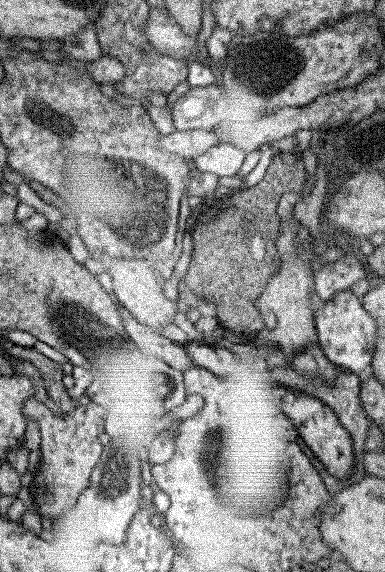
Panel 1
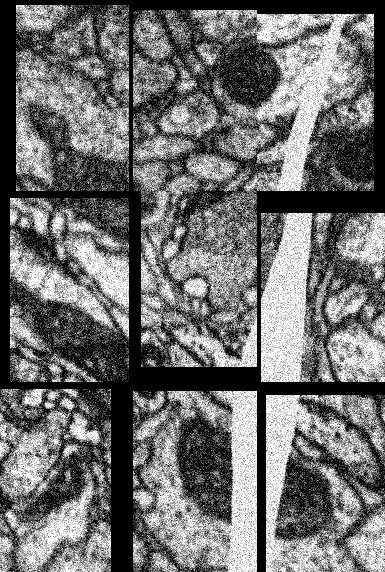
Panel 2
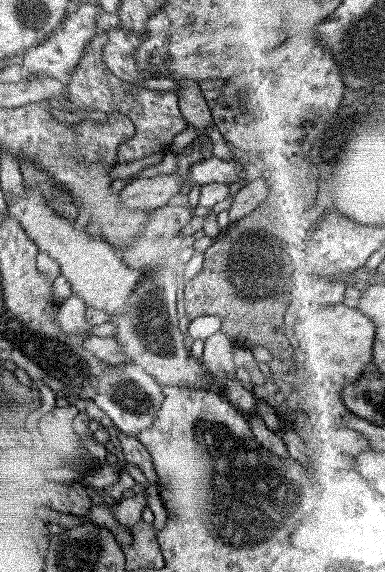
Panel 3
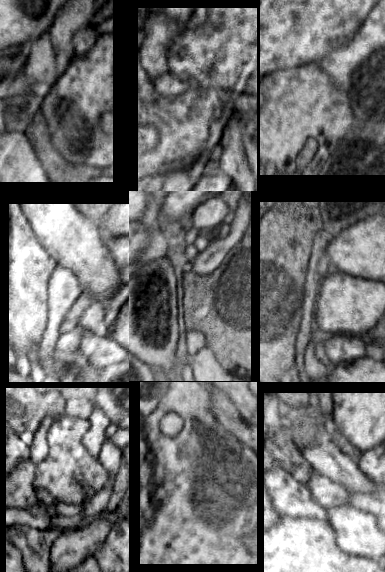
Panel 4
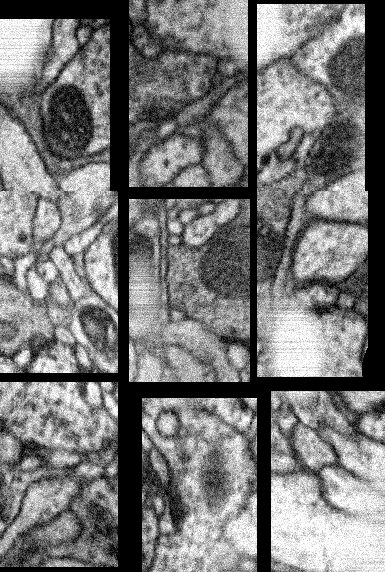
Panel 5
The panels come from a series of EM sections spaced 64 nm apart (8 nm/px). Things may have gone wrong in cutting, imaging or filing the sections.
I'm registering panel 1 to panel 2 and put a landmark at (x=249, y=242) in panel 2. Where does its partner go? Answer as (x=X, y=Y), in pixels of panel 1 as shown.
(x=250, y=260)

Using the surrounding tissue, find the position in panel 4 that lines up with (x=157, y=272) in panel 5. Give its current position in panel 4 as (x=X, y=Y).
(x=175, y=298)

